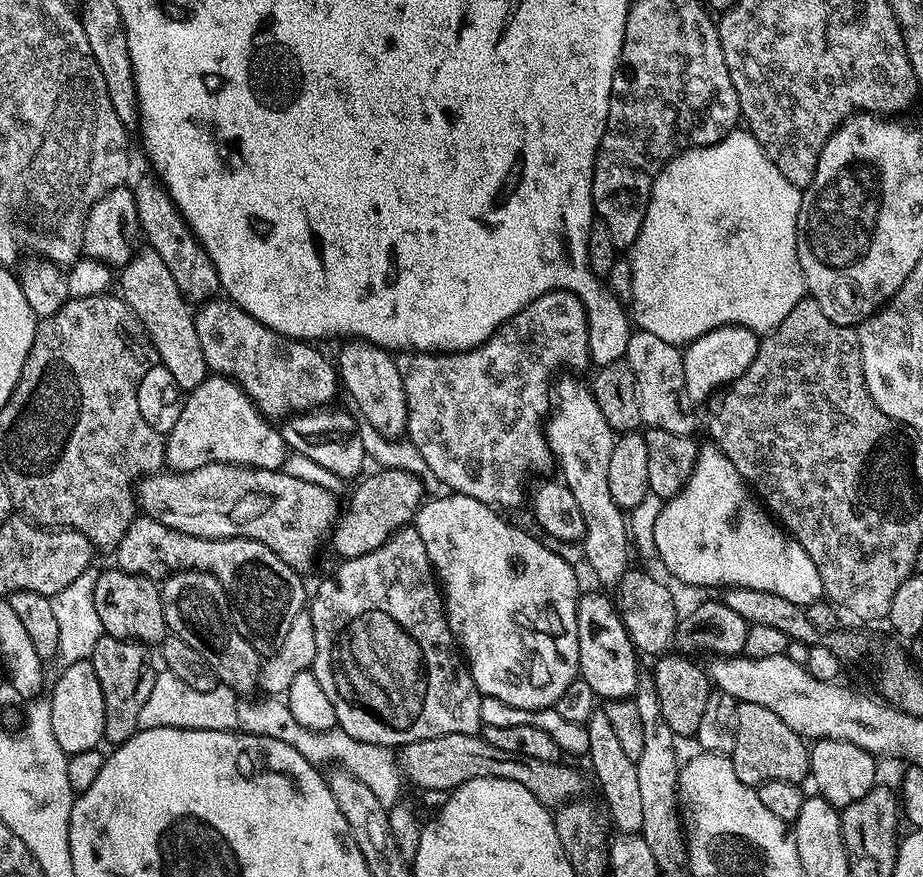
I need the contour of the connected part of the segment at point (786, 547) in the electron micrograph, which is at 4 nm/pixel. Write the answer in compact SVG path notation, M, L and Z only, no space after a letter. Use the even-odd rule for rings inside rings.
M707 442L699 445L694 470L690 478L682 486L682 490L677 496L669 496L660 505L660 513L657 522L654 523L654 542L656 543L656 556L661 560L674 575L680 580L685 580L688 584L720 584L719 586L737 586L739 588L753 588L754 590L766 590L770 594L782 594L782 598L790 598L790 602L801 606L809 606L817 603L824 596L822 586L822 574L818 574L818 566L814 566L814 558L806 554L806 550L770 515L763 503L750 491L749 485L738 474L734 462L726 456L720 447L715 443Z

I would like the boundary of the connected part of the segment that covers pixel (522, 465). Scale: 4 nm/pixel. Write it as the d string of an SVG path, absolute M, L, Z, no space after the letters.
M553 290L551 292L542 292L537 300L529 300L525 303L524 307L517 311L516 315L512 317L508 323L504 324L502 327L496 329L496 333L491 336L490 339L485 341L484 344L481 344L477 348L466 348L463 350L444 350L437 354L432 350L400 350L395 353L394 359L396 361L396 365L398 366L398 374L402 378L402 382L404 383L404 389L406 390L406 402L408 403L408 427L406 429L407 439L411 440L412 445L420 451L422 454L422 458L426 458L426 466L428 467L429 473L434 477L437 476L438 479L441 480L442 483L445 484L445 489L451 490L453 493L469 496L470 498L478 498L482 501L483 504L490 504L493 506L501 506L500 504L516 504L520 499L525 499L526 496L526 488L524 492L524 479L527 478L528 472L532 472L535 468L544 468L549 463L550 465L553 463L554 457L552 454L551 448L548 446L548 439L544 436L544 424L542 423L542 417L545 415L544 412L544 404L543 400L550 396L550 385L553 383L554 375L552 376L552 371L555 368L560 368L565 364L568 368L584 368L590 364L589 357L589 349L588 349L588 324L587 324L587 311L585 310L582 301L574 292L570 292L567 290Z

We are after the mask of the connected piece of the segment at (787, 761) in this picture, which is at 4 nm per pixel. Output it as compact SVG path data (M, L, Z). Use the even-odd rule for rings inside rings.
M739 702L736 705L736 731L732 733L730 759L734 774L738 774L744 784L753 786L765 784L767 780L800 784L810 776L810 748L805 737L790 730L774 710L758 706L758 702Z

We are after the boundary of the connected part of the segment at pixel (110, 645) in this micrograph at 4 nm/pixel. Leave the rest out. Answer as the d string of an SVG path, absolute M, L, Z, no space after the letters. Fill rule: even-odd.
M101 634L91 654L94 672L105 699L104 740L109 745L124 744L138 731L138 714L158 675L158 667L152 661L153 649L139 640Z

